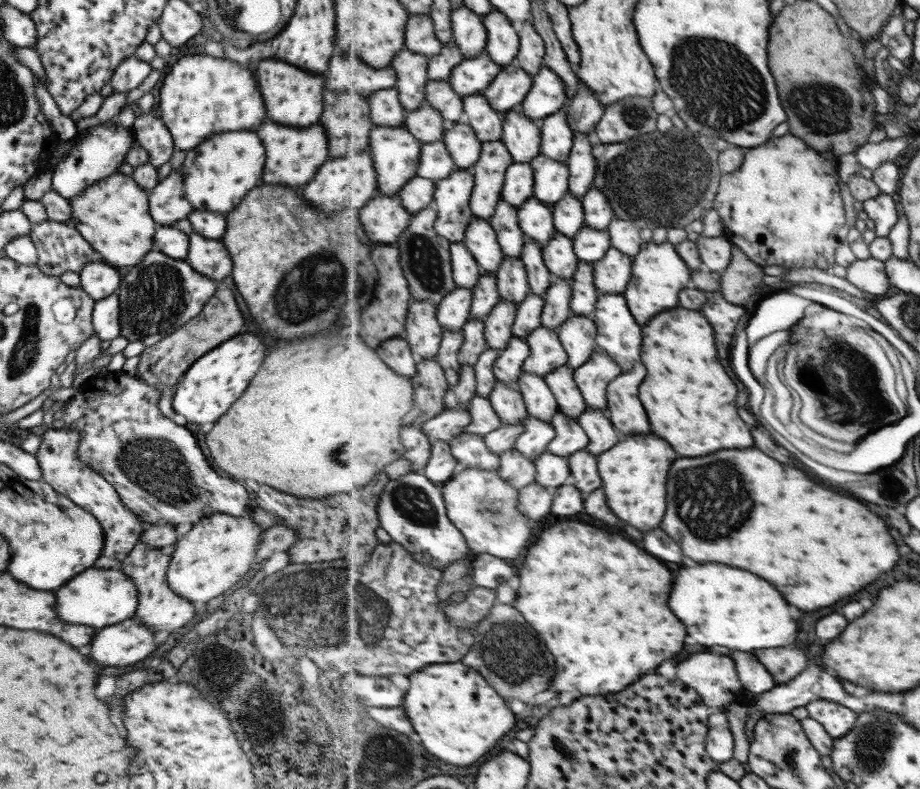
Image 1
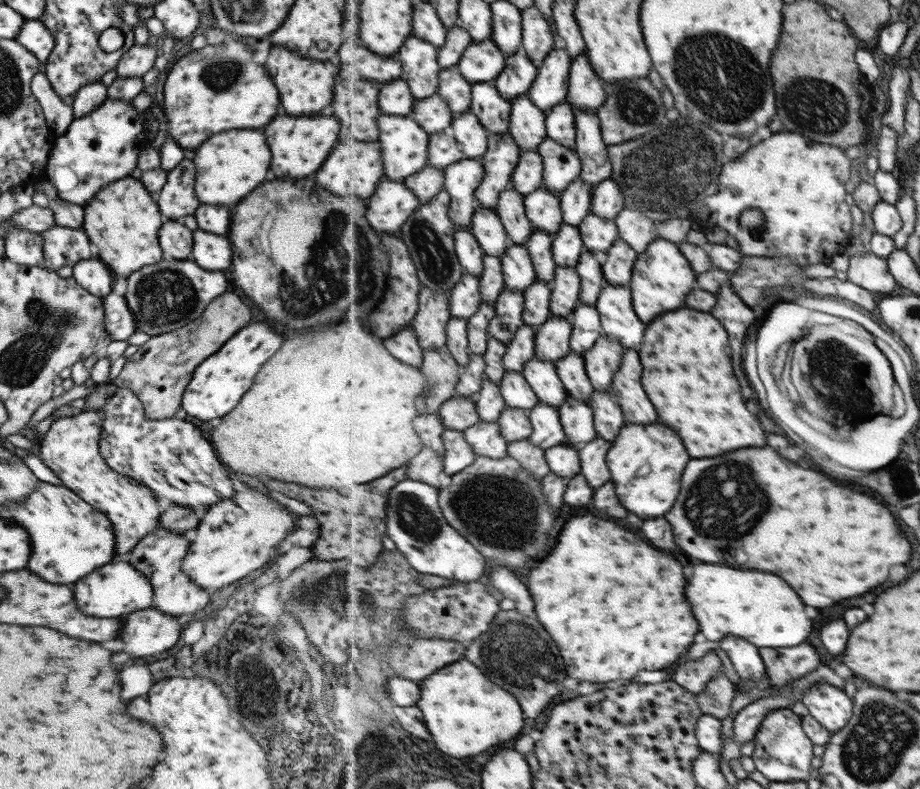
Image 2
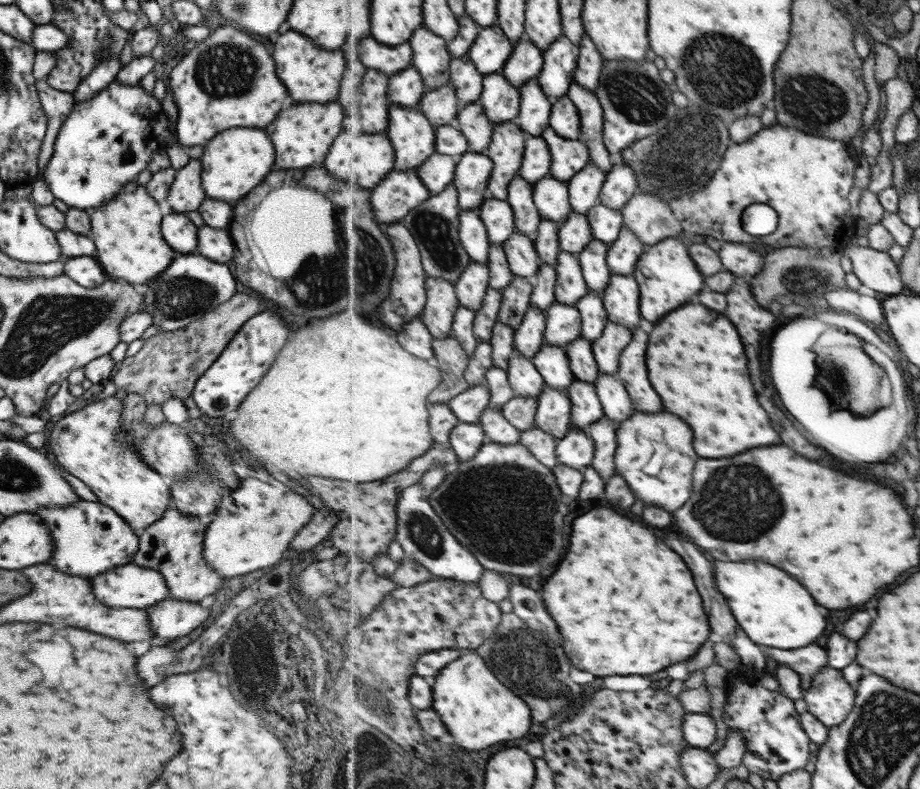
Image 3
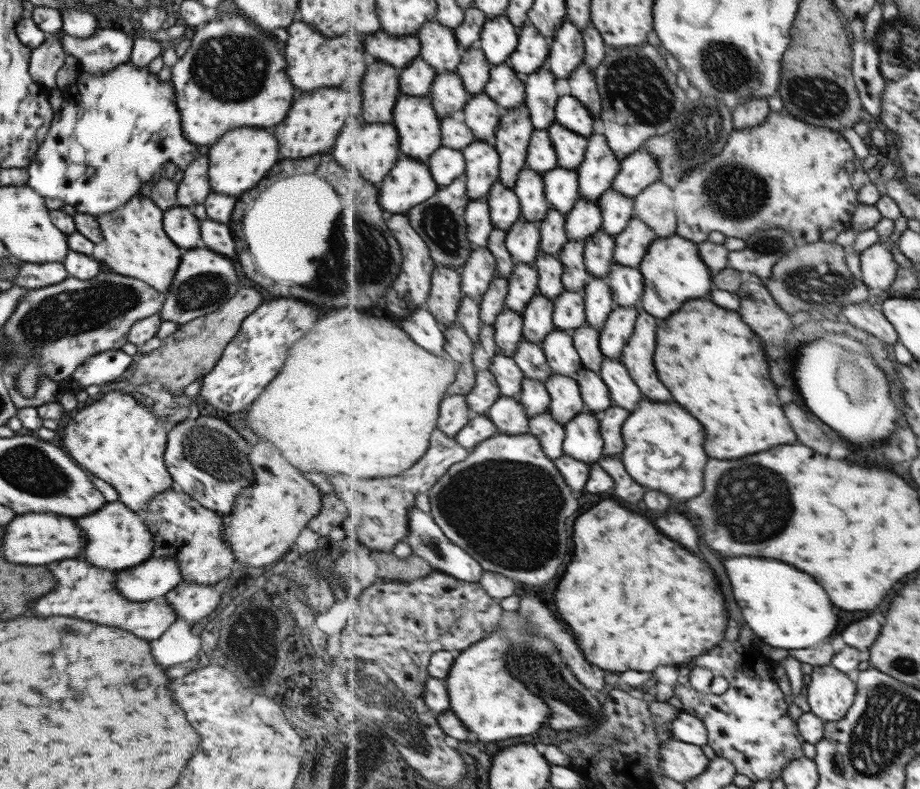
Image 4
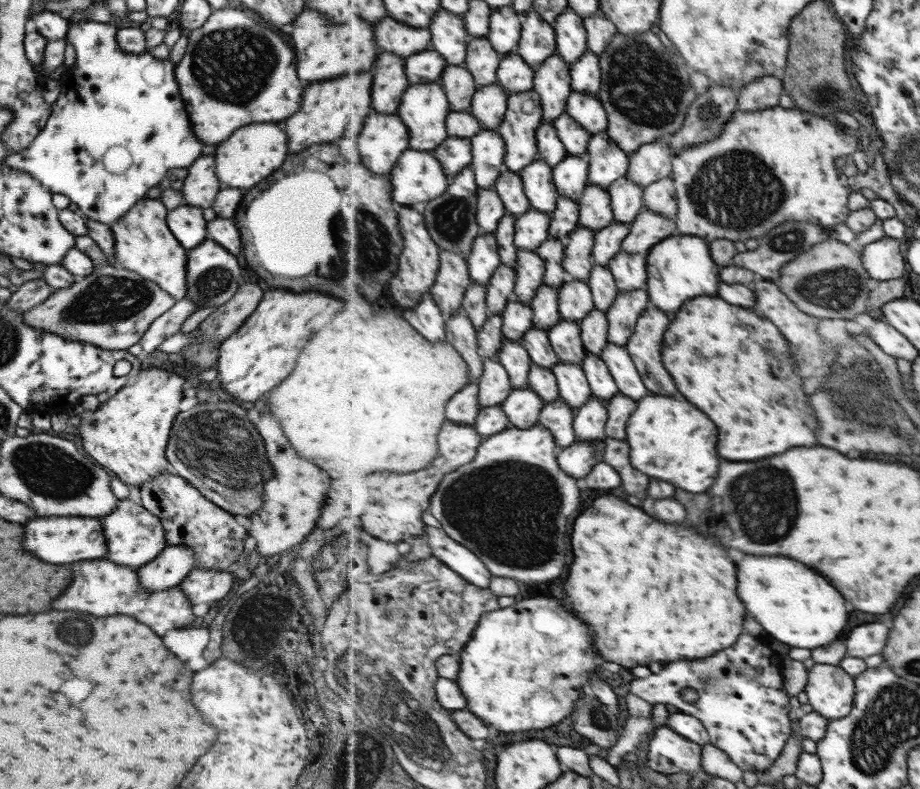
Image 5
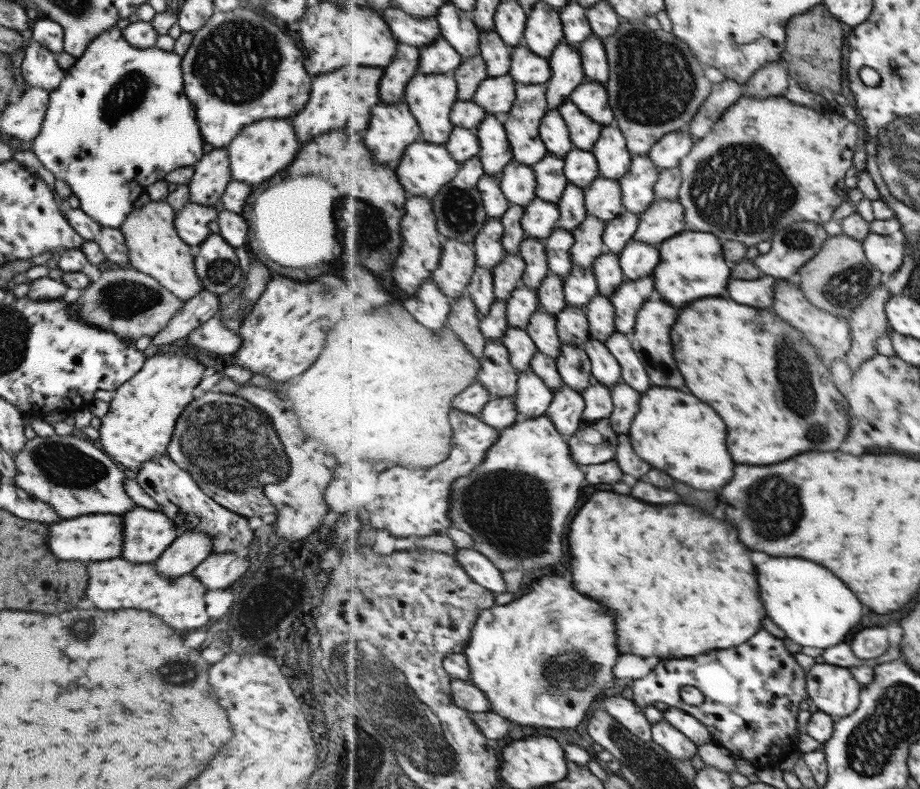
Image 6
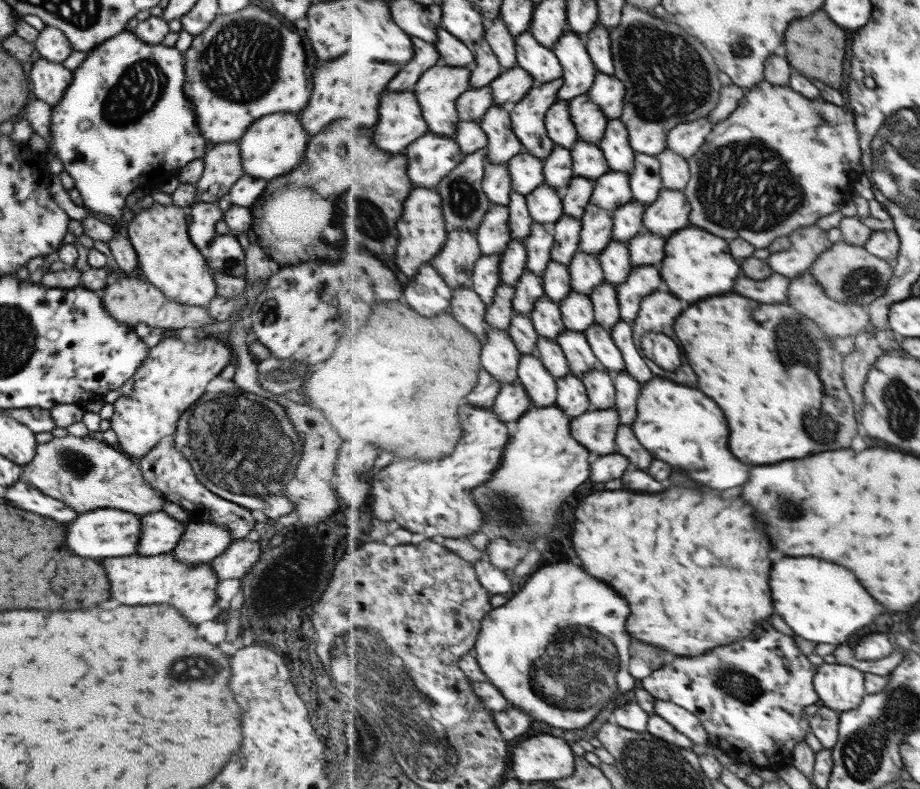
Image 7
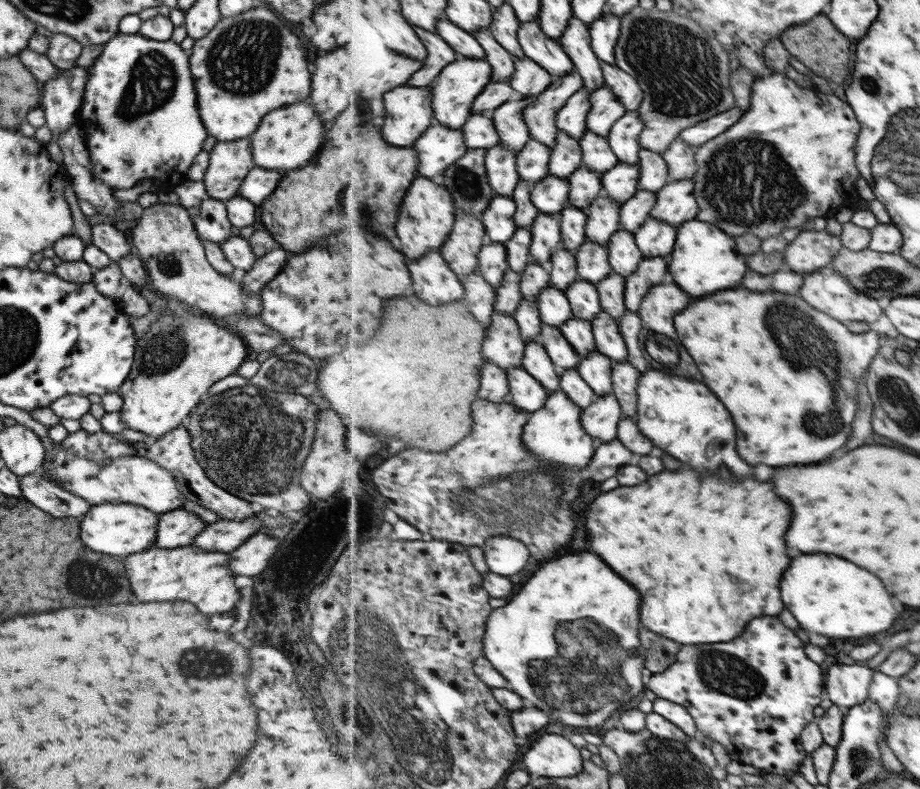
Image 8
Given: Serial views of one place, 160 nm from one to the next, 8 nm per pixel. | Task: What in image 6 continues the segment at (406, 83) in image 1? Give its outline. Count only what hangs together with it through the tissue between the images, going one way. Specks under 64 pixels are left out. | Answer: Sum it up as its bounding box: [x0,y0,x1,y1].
[436,2,481,59]

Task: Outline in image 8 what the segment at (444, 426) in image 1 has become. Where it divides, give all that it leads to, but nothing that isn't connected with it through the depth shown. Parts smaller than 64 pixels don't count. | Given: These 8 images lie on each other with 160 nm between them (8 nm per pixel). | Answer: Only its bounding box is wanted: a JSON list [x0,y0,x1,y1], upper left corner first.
[484,311,528,370]

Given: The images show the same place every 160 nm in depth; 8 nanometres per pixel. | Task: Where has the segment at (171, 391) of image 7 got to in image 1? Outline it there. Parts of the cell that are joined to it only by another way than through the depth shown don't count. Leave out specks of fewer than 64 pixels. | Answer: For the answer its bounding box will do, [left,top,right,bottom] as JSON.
[34,429,145,568]

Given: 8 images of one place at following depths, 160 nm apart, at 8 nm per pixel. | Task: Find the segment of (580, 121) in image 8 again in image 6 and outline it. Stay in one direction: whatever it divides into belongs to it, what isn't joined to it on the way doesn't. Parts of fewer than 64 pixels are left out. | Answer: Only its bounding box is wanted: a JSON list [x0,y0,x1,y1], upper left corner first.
[540,109,575,159]

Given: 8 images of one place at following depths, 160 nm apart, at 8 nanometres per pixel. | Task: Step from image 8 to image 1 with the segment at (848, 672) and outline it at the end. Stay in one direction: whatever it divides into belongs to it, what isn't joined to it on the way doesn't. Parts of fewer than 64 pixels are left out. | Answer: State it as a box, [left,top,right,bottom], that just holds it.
[806,700,859,739]

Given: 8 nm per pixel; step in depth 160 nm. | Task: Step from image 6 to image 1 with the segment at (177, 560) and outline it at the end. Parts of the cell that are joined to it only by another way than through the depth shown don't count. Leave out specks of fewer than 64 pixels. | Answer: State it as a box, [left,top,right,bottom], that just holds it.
[55,567,138,628]

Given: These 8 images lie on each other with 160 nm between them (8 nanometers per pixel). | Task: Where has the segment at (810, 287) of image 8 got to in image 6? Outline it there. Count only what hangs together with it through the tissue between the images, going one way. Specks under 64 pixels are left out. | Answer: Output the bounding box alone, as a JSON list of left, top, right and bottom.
[775,279,851,367]

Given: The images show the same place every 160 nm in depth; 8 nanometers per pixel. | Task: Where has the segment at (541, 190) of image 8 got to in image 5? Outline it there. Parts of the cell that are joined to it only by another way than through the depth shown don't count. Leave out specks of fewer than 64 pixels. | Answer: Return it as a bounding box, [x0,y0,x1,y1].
[515,207,552,251]

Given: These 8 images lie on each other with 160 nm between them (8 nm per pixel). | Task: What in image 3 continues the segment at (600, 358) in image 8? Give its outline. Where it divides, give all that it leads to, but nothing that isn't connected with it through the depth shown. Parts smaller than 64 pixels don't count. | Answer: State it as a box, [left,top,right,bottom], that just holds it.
[555,427,595,471]

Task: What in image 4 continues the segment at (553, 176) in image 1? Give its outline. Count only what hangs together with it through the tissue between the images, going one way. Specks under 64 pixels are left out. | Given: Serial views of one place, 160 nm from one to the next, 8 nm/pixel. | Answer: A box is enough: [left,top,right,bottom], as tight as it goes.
[548,120,588,170]

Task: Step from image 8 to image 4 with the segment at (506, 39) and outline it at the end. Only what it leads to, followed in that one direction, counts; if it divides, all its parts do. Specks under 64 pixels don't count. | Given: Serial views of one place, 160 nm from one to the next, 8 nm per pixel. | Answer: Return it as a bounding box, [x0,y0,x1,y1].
[456,45,492,96]

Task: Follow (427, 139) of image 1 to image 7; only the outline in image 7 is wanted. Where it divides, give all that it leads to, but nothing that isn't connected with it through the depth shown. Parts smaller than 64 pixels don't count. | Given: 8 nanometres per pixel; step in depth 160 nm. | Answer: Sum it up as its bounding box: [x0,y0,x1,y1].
[469,38,505,90]

